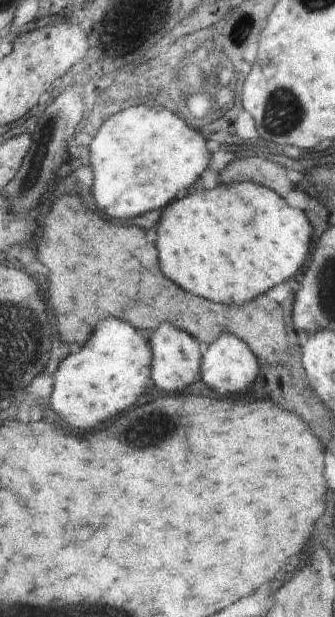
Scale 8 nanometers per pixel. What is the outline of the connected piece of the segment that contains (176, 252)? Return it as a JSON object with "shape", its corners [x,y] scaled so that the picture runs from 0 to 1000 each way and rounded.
{"shape":[[[761,295],[654,300],[654,303],[630,306],[630,310],[582,310],[582,313],[558,316],[552,323],[522,323],[516,329],[504,329],[504,335],[487,339],[481,358],[475,358],[475,371],[469,371],[469,381],[475,381],[475,387],[469,387],[475,429],[481,429],[481,439],[493,442],[493,449],[504,449],[516,459],[528,459],[540,468],[552,468],[564,475],[600,478],[612,485],[654,489],[657,493],[737,491],[737,488],[755,488],[767,478],[785,478],[809,465],[839,462],[845,455],[857,455],[863,449],[875,449],[899,436],[899,429],[910,426],[910,420],[922,413],[928,378],[934,378],[934,368],[928,368],[916,348],[893,337],[875,339],[875,335],[863,335],[809,305],[767,300]]]}

